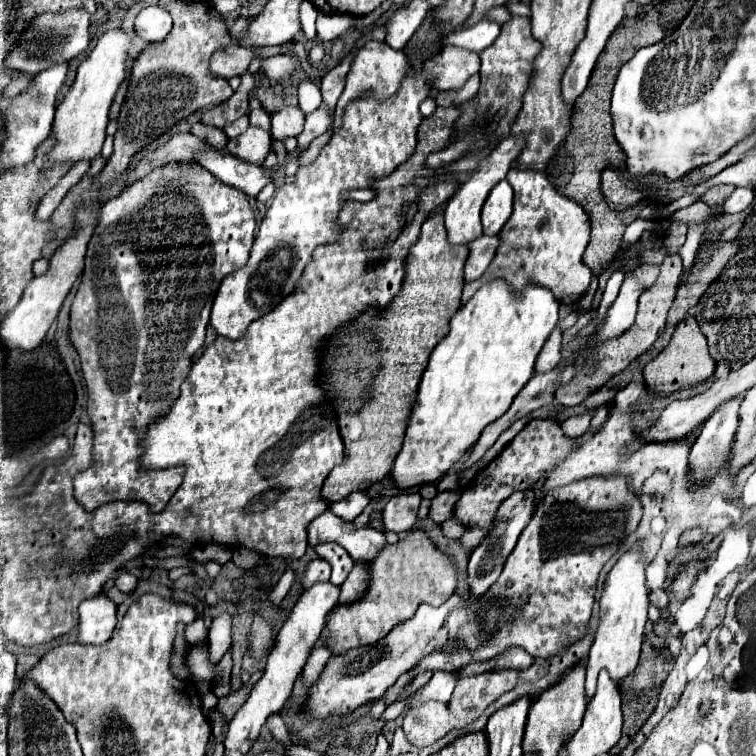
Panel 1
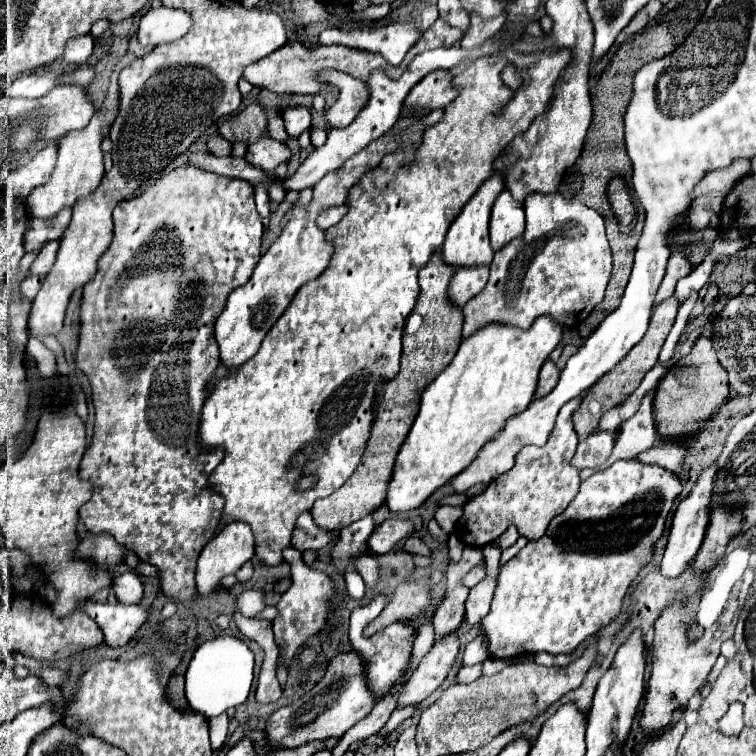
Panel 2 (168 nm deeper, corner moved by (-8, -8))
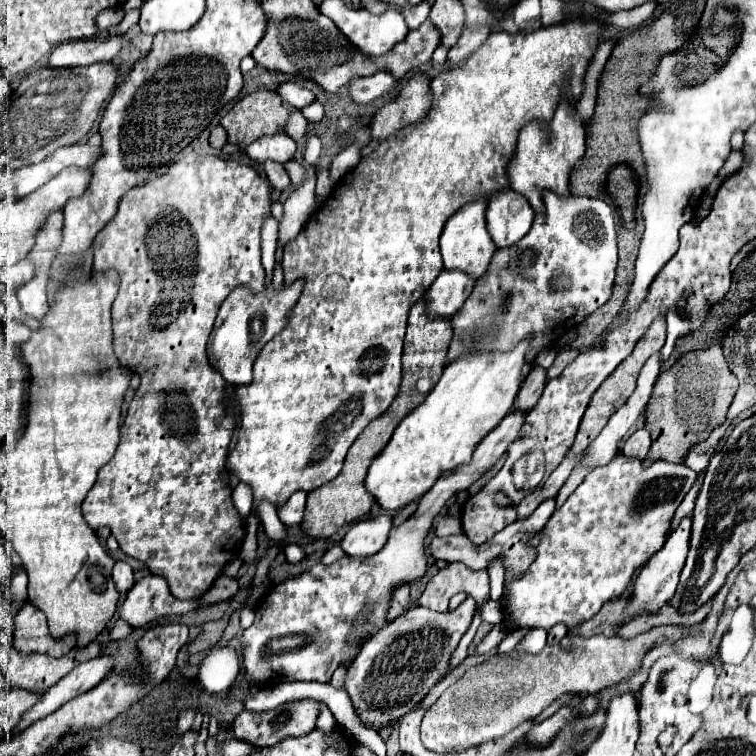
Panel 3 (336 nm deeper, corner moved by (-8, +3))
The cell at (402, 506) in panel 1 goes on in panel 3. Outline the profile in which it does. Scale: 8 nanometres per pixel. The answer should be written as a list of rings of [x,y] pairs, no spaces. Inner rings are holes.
[[[376,515],[352,525],[352,529],[342,539],[342,551],[350,557],[370,557],[376,555],[388,539],[392,529],[390,515]]]

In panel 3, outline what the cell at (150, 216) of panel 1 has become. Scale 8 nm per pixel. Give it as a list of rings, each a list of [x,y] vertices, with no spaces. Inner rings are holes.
[[[184,155],[180,161],[174,161],[168,171],[146,185],[130,189],[120,205],[118,213],[106,227],[96,235],[94,239],[94,271],[102,269],[116,269],[120,275],[120,291],[118,297],[112,305],[112,323],[114,323],[114,351],[116,357],[122,365],[130,365],[138,375],[140,375],[140,387],[128,407],[128,415],[120,427],[120,443],[114,453],[114,457],[98,471],[98,479],[94,487],[88,491],[84,503],[82,503],[82,513],[92,529],[98,527],[110,527],[112,535],[118,539],[120,549],[134,559],[140,559],[148,565],[148,569],[154,575],[162,575],[168,579],[170,591],[176,599],[192,599],[192,597],[202,597],[212,583],[220,577],[220,571],[238,557],[244,535],[246,535],[246,525],[244,519],[240,519],[238,511],[234,509],[232,503],[232,485],[230,485],[230,473],[226,469],[226,457],[230,451],[234,427],[236,427],[236,417],[230,407],[230,399],[224,399],[224,389],[226,381],[220,373],[214,373],[210,369],[210,361],[206,355],[206,341],[212,331],[216,313],[224,299],[230,295],[230,291],[238,285],[246,285],[252,293],[260,293],[264,289],[264,267],[260,263],[262,251],[260,251],[260,229],[264,219],[270,215],[270,183],[258,175],[258,171],[250,165],[244,165],[240,161],[232,159],[222,159],[218,155]]]

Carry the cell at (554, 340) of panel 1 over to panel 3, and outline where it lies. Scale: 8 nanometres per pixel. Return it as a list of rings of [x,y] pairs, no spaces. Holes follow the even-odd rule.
[[[534,367],[534,369],[528,373],[528,377],[524,379],[522,389],[520,389],[518,395],[516,395],[514,409],[518,409],[518,411],[528,411],[528,409],[532,409],[532,407],[538,403],[544,387],[546,387],[546,369]]]

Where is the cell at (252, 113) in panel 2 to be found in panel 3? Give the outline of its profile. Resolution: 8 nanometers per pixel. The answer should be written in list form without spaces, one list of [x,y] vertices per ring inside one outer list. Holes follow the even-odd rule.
[[[258,89],[254,93],[244,95],[240,101],[236,101],[236,105],[222,117],[222,127],[228,133],[228,143],[238,145],[240,151],[244,151],[246,145],[250,145],[252,141],[256,141],[264,135],[282,133],[284,125],[288,123],[288,117],[290,117],[290,109],[284,107],[278,93],[268,91],[268,89]]]

